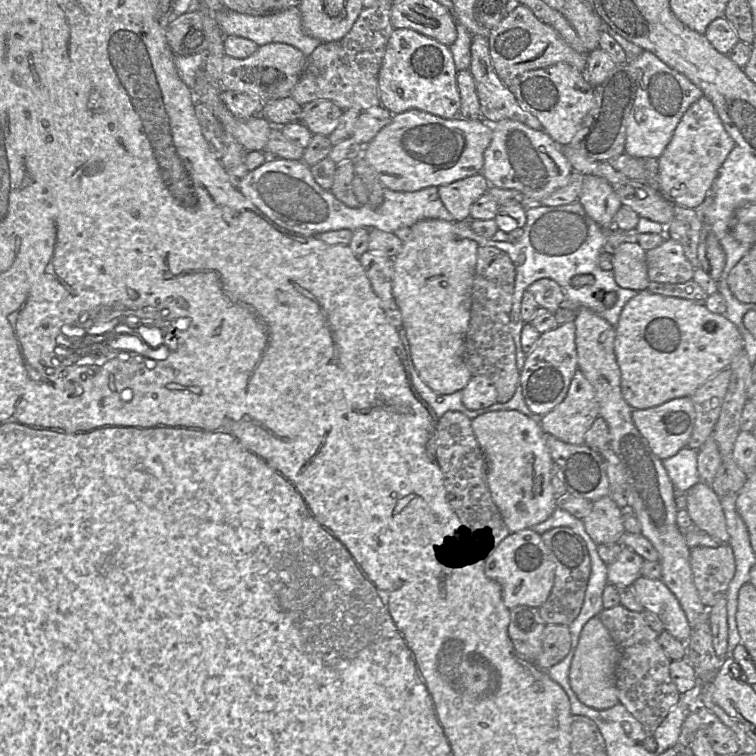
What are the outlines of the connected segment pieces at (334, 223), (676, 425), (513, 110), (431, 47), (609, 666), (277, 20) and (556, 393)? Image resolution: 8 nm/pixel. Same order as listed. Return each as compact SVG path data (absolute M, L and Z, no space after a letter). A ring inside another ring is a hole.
M267 155L267 160L261 166L248 171L237 189L276 225L303 236L317 236L341 229L354 231L358 228L376 228L394 233L399 228L410 228L426 219L454 222L439 198L438 187L414 192L397 192L384 187L383 203L379 207L372 208L365 204L351 208L339 201L330 190L322 189L315 182L310 167L302 160L286 160Z
M690 397L672 399L648 409L632 410L632 419L636 428L660 460L670 458L687 447L693 431L695 417L696 412Z
M481 35L472 36L470 72L474 78L477 95L480 102L481 118L489 124L504 119L521 122L532 129L541 129L540 121L531 113L524 110L518 103L511 89L497 75L490 56L489 39Z
M394 29L379 71L381 106L393 116L416 109L444 119L459 117L461 98L457 72L448 46L412 29Z
M600 618L588 620L581 630L569 669L570 686L582 704L595 710L605 710L619 703L615 677L619 657L619 649Z
M290 7L285 10L268 13L265 15L241 14L229 9L223 9L213 13L225 36L238 36L255 42L258 46L269 43L285 43L294 46L308 57L321 41L307 34L302 26L301 12L298 7Z
M569 321L540 334L530 353L526 355L520 372L520 385L526 405L534 414L543 416L565 398L571 380L578 369L575 344L575 323Z

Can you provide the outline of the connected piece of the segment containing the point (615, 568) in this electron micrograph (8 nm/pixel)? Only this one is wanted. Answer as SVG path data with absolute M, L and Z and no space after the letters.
M622 547L617 559L607 565L608 583L616 588L631 587L642 576L641 567L644 559L628 547Z

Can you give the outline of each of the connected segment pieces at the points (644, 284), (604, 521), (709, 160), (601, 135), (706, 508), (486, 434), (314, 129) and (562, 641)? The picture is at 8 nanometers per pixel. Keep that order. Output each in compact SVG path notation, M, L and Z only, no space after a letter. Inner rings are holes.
M624 242L612 254L614 280L621 288L642 291L648 288L646 251L637 242Z
M609 495L592 503L591 512L582 521L596 545L620 543L625 533L623 512Z
M703 95L683 114L671 141L658 158L658 190L674 205L696 209L704 201L722 164L735 146L713 103Z
M628 63L617 64L607 78L594 88L594 106L585 117L569 147L587 159L610 161L624 153L627 119L637 90L637 82Z
M699 482L686 493L685 509L697 528L728 543L729 534L720 498L709 484Z
M501 410L479 415L471 426L485 456L492 500L510 533L546 521L557 507L557 496L551 485L554 462L540 424L517 410Z
M314 100L302 106L300 122L312 134L329 136L337 127L343 110L328 100Z
M547 624L543 632L542 650L534 662L540 669L548 670L567 656L570 647L569 628L564 625Z

